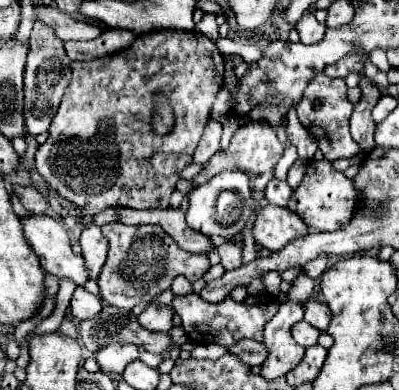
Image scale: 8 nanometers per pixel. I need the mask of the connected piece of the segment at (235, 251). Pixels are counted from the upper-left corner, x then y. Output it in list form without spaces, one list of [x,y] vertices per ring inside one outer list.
[[[221,245],[217,247],[217,251],[219,251],[221,265],[225,267],[225,271],[241,267],[241,245]]]

